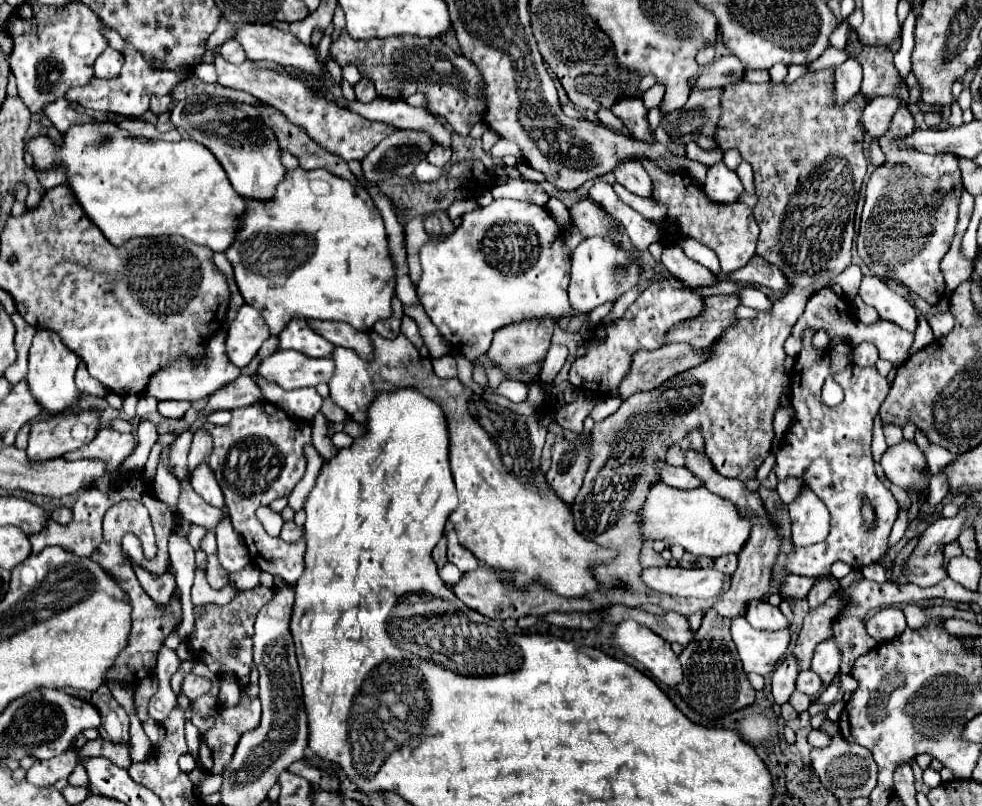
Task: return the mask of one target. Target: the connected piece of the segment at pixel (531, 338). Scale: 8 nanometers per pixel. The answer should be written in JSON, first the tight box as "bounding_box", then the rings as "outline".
{"bounding_box":[488,321,554,383],"outline":[[[526,321],[526,323],[513,323],[508,329],[498,329],[494,333],[492,347],[488,349],[488,359],[494,363],[494,367],[502,369],[512,381],[520,383],[536,381],[550,347],[552,329],[554,329],[552,321]]]}

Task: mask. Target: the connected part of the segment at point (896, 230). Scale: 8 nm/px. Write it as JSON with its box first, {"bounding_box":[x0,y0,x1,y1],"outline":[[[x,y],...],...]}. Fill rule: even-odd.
{"bounding_box":[846,31,962,305],"outline":[[[854,31],[848,33],[846,49],[850,57],[858,59],[864,67],[862,93],[870,95],[872,99],[890,95],[902,101],[902,107],[892,119],[890,131],[880,137],[886,163],[872,173],[866,185],[866,203],[860,221],[860,233],[856,237],[858,255],[874,275],[900,281],[904,287],[934,305],[946,291],[940,261],[950,249],[958,219],[962,193],[958,159],[952,155],[922,155],[900,145],[900,137],[914,131],[914,119],[908,113],[910,91],[898,79],[890,49],[888,53],[880,53],[878,47],[862,47]]]}

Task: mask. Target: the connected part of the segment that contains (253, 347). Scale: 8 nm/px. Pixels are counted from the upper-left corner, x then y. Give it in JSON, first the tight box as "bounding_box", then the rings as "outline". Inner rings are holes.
{"bounding_box":[226,303,270,367],"outline":[[[244,303],[236,319],[232,321],[226,337],[226,349],[230,361],[238,367],[246,367],[268,337],[270,331],[264,317],[252,305]]]}

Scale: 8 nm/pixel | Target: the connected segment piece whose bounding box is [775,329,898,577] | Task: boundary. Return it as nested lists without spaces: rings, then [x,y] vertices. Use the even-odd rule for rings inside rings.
[[[814,329],[802,333],[802,349],[792,367],[792,407],[796,411],[796,421],[782,439],[775,465],[778,479],[782,479],[782,465],[786,465],[788,475],[802,479],[830,511],[830,535],[826,541],[800,549],[794,547],[786,559],[786,569],[790,573],[806,577],[830,573],[834,561],[844,561],[854,569],[860,569],[880,559],[886,551],[890,529],[898,517],[898,503],[876,477],[870,453],[874,417],[890,391],[888,379],[882,377],[876,367],[858,367],[850,363],[846,369],[834,373],[836,383],[844,389],[844,401],[836,407],[828,407],[820,399],[820,393],[826,377],[832,375],[830,353],[812,345],[814,333]],[[866,499],[876,515],[874,525],[868,525],[862,517],[862,503]]]

